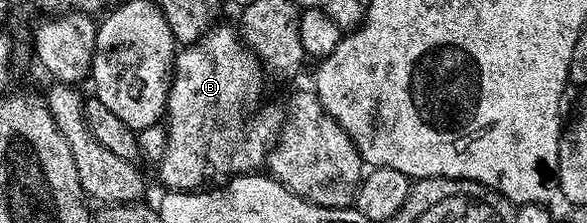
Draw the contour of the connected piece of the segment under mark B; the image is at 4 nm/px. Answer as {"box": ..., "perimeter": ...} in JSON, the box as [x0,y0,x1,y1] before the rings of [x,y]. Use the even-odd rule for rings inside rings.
{"box":[157,25,284,191],"perimeter":[[[215,25],[200,36],[194,43],[187,43],[175,54],[172,64],[172,74],[170,76],[170,92],[168,93],[168,101],[166,102],[166,114],[164,116],[164,126],[166,129],[166,148],[164,149],[164,157],[157,160],[158,179],[163,183],[163,188],[171,191],[193,191],[201,188],[202,183],[209,175],[222,175],[221,177],[233,177],[235,175],[244,175],[254,173],[259,170],[258,167],[267,162],[270,157],[270,150],[274,147],[274,142],[278,139],[278,132],[282,129],[282,121],[284,118],[283,108],[266,107],[259,113],[255,119],[246,119],[250,115],[250,111],[254,111],[258,107],[258,102],[262,99],[262,75],[264,76],[264,68],[257,55],[242,42],[242,36],[237,30],[234,31],[230,27],[222,27],[223,25]]]}

